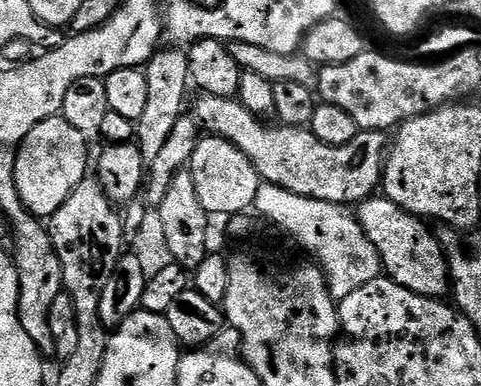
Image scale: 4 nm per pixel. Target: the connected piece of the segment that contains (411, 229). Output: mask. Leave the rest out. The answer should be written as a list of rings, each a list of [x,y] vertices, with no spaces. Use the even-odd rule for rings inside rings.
[[[372,196],[358,203],[357,217],[365,236],[369,236],[369,244],[377,248],[386,277],[401,284],[401,288],[409,288],[409,292],[417,292],[426,298],[443,300],[448,297],[451,273],[447,257],[438,237],[427,231],[429,226],[424,219],[397,208],[393,200],[382,196]]]

